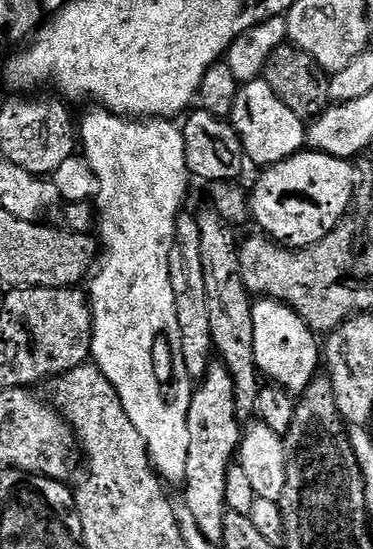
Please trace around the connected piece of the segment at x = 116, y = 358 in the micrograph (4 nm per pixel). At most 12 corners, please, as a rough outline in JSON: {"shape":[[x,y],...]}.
{"shape":[[90,108],[93,365],[165,482],[188,408],[170,253],[183,127]]}

